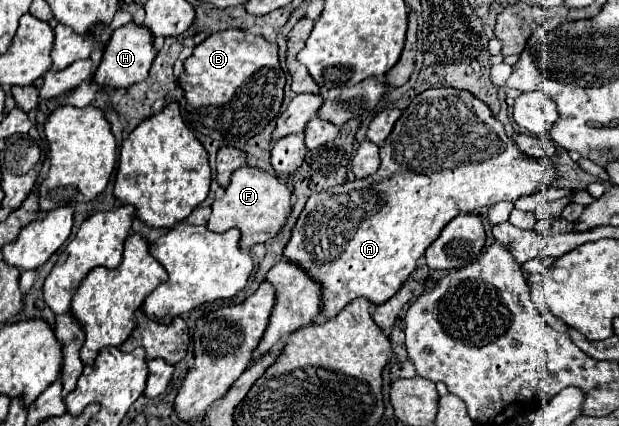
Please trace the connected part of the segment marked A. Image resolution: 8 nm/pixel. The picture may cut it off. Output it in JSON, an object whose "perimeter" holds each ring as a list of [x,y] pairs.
{"perimeter":[[[434,87],[434,89],[426,89],[426,91],[422,91],[420,95],[416,95],[416,97],[410,101],[406,113],[402,113],[402,117],[396,121],[396,125],[394,125],[394,129],[392,129],[392,135],[388,135],[388,139],[386,139],[384,145],[380,147],[380,159],[382,159],[382,163],[380,163],[378,171],[376,171],[372,177],[348,181],[348,183],[338,185],[338,187],[332,187],[332,189],[328,189],[328,191],[314,193],[314,195],[308,199],[304,211],[300,213],[300,217],[298,217],[294,229],[292,229],[292,239],[288,241],[288,245],[286,245],[286,249],[284,249],[284,257],[286,257],[286,259],[300,263],[314,279],[318,279],[318,281],[322,283],[322,287],[324,287],[324,291],[322,291],[322,305],[324,305],[324,311],[322,311],[322,313],[324,313],[326,319],[334,317],[346,303],[354,301],[356,297],[366,297],[366,299],[370,299],[374,305],[388,301],[388,299],[400,289],[400,285],[410,277],[410,273],[416,269],[416,261],[424,255],[424,251],[432,245],[432,241],[438,239],[440,231],[442,231],[454,217],[458,217],[464,209],[474,211],[474,209],[480,209],[480,207],[492,207],[492,205],[496,205],[496,203],[500,203],[500,201],[516,201],[516,199],[522,197],[522,195],[530,195],[530,193],[534,193],[534,191],[548,189],[548,187],[552,185],[552,181],[559,178],[559,174],[551,158],[544,157],[544,159],[535,159],[534,157],[524,155],[524,153],[516,147],[516,143],[506,135],[504,125],[492,115],[490,107],[488,107],[484,101],[476,99],[470,91],[460,91],[460,89],[454,89],[454,87]]]}

